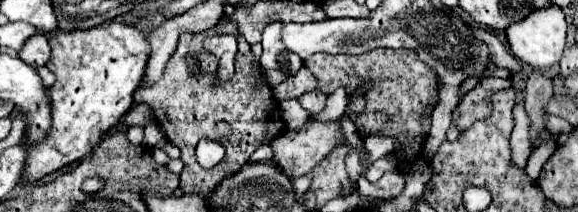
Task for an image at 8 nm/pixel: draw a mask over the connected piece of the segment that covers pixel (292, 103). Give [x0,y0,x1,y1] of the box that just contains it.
[280,99,310,129]

